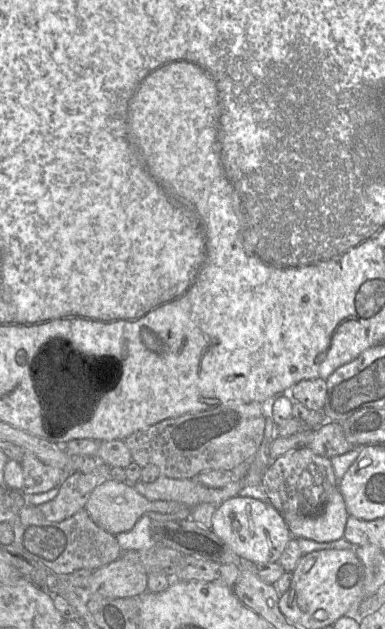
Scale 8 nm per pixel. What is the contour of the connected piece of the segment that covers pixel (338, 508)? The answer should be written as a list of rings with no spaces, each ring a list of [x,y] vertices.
[[[337,488],[324,510],[317,516],[295,513],[284,513],[282,516],[294,538],[324,543],[344,538],[348,515],[344,498]]]

